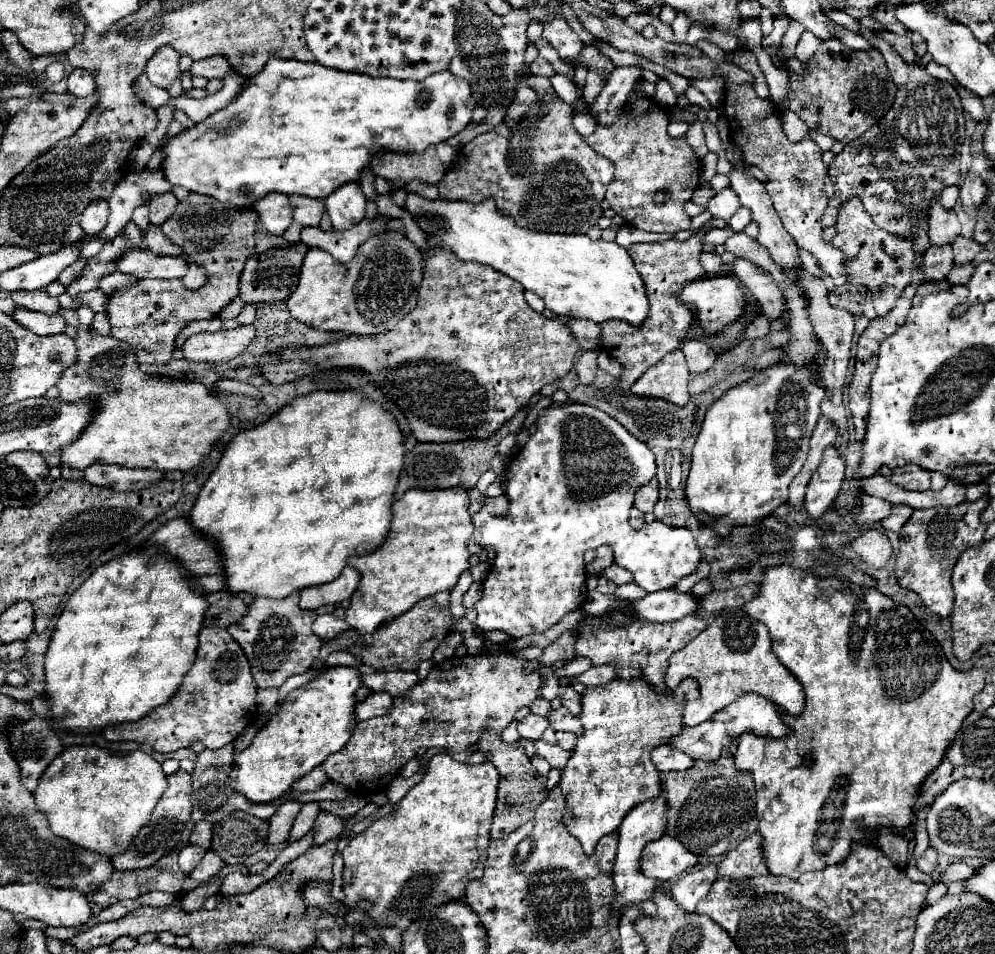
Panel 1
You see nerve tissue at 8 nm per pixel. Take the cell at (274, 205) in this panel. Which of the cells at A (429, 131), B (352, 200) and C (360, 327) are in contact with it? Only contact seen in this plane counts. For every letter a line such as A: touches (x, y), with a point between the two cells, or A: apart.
A: touches (270, 192)
B: apart
C: apart

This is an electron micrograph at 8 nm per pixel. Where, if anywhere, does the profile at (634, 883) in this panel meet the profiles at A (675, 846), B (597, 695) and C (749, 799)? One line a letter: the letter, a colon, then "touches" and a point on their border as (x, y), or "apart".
A: touches (641, 857)
B: touches (635, 807)
C: touches (664, 815)

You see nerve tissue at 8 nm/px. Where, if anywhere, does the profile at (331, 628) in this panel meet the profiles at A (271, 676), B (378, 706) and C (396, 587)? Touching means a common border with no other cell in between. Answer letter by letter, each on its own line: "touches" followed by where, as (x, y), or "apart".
A: touches (314, 631)
B: apart
C: touches (345, 619)

